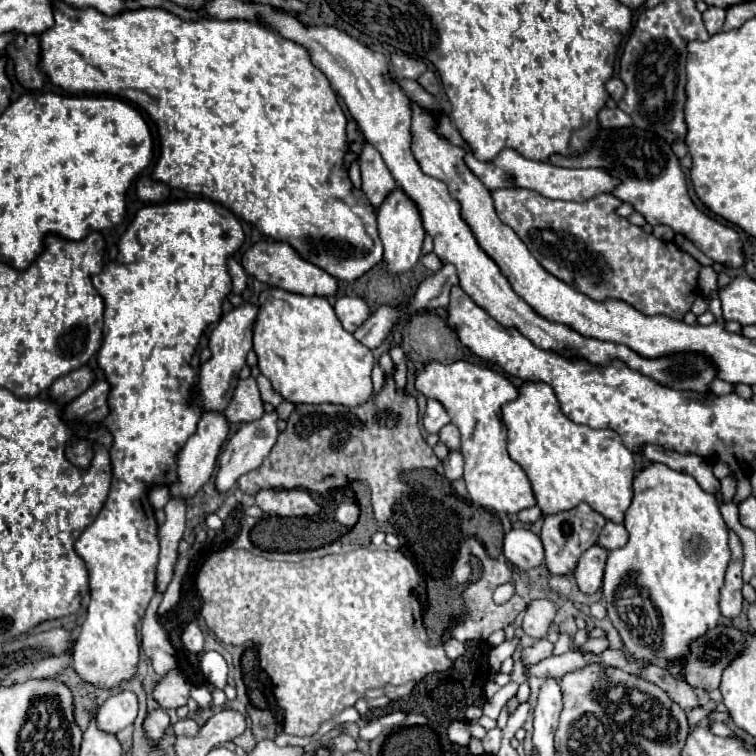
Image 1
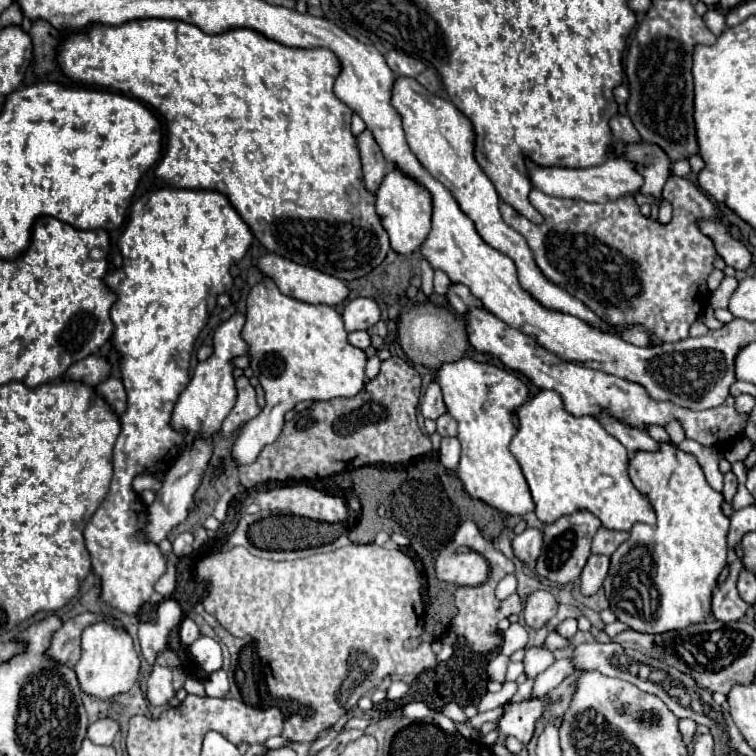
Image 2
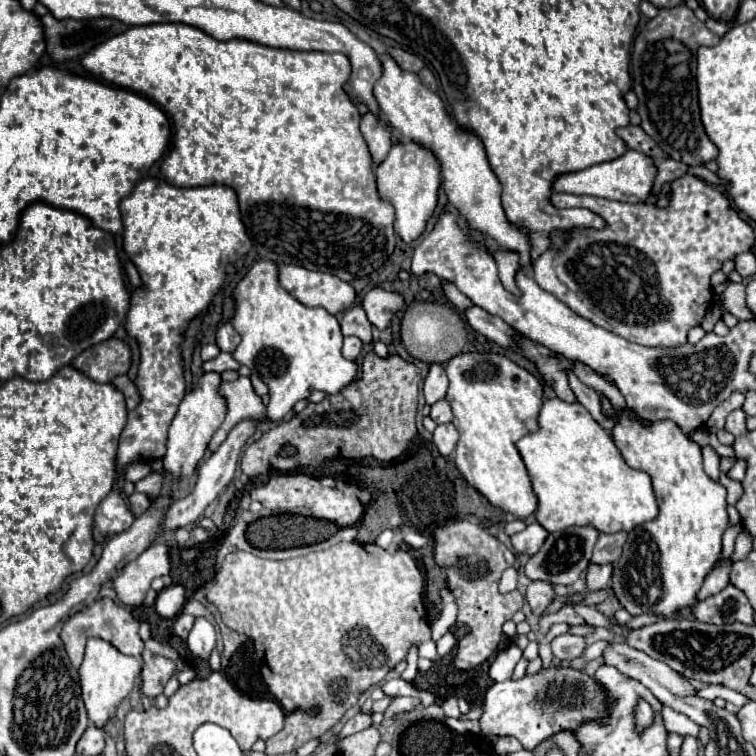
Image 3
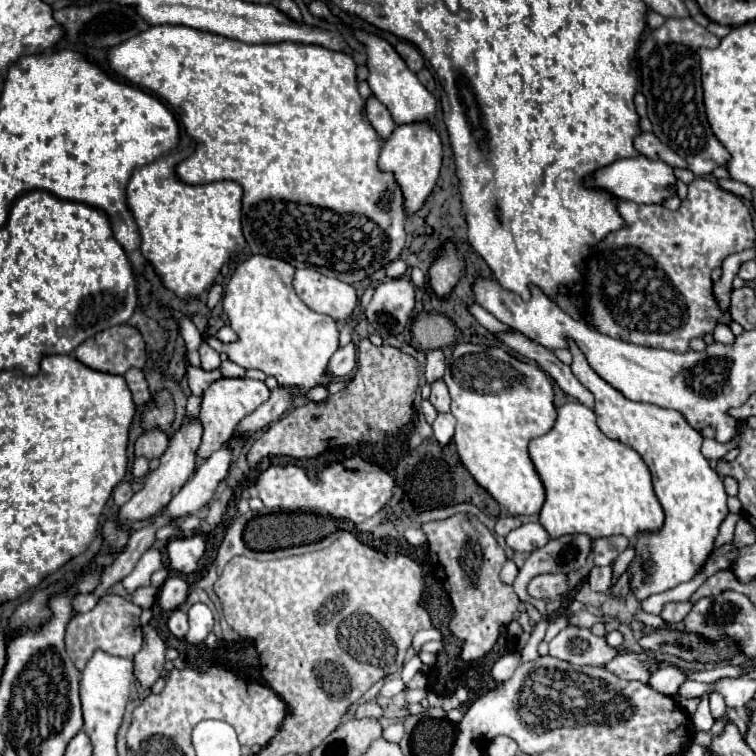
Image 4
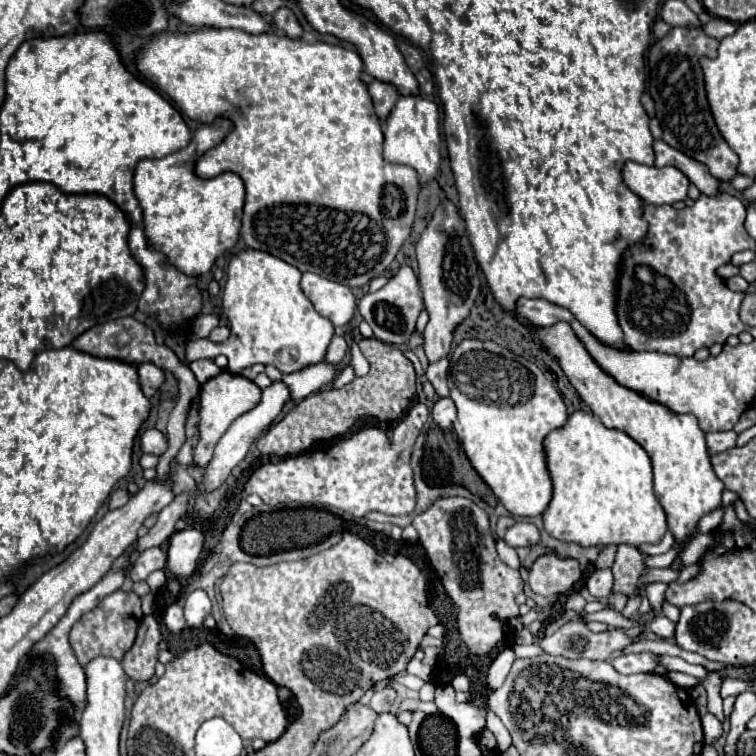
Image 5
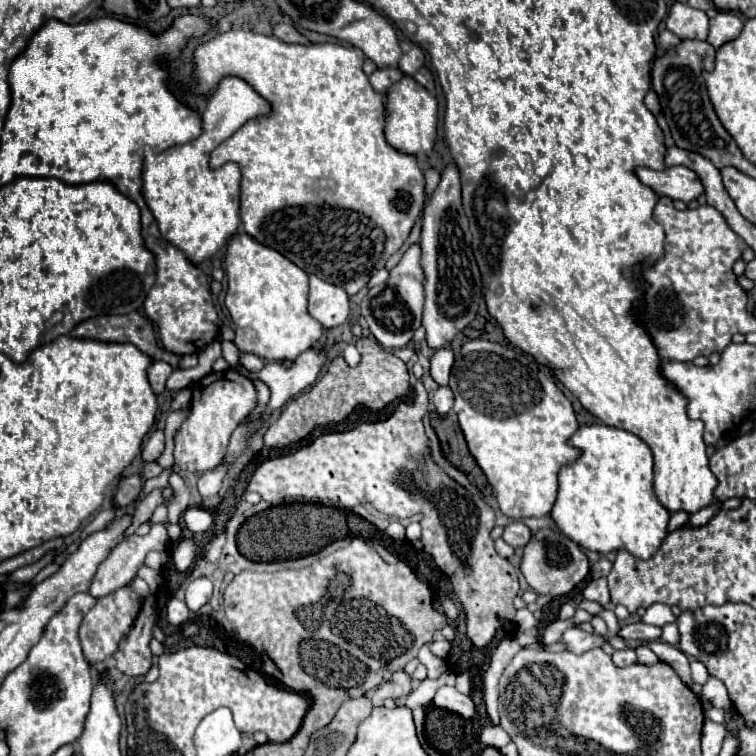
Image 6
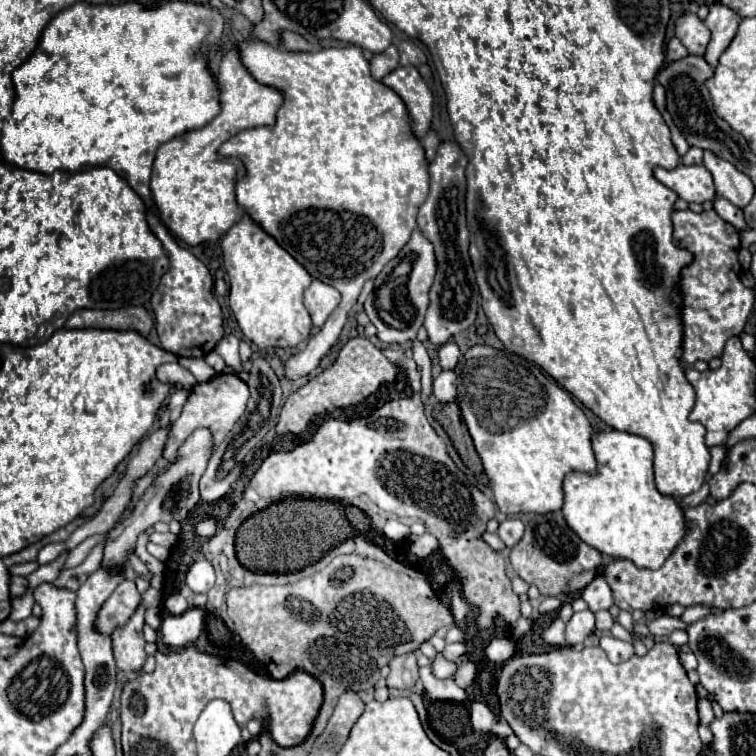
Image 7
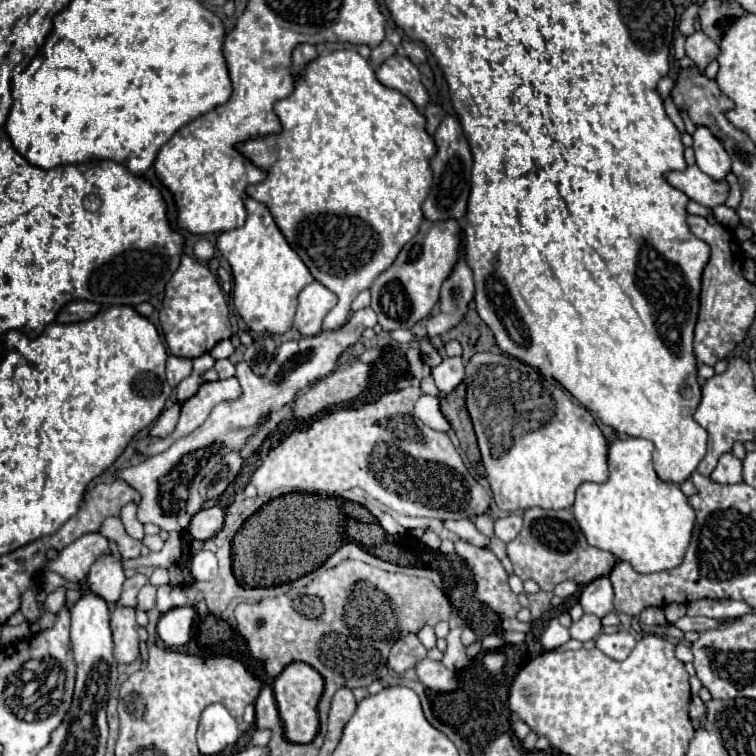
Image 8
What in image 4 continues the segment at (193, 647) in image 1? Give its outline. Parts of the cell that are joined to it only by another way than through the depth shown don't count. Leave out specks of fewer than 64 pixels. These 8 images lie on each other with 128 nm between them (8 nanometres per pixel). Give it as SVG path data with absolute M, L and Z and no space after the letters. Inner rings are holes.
M174 610L168 620L168 628L176 638L184 638L188 632L188 616L182 610Z

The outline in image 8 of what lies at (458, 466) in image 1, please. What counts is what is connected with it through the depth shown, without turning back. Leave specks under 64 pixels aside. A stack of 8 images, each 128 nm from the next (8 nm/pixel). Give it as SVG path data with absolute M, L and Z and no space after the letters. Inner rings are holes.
M444 358L434 370L432 376L436 380L436 386L440 390L440 394L450 394L464 378L464 364L462 358Z

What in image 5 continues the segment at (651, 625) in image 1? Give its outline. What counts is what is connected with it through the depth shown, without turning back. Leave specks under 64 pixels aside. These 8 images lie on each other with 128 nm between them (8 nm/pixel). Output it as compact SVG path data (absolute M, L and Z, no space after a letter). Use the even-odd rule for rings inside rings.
M558 322L548 330L538 330L538 334L548 352L558 358L560 368L576 388L578 396L602 420L602 424L606 428L626 432L650 456L654 468L654 492L668 516L668 530L674 536L674 550L678 552L670 568L680 570L680 554L694 538L700 518L710 514L712 510L722 508L724 492L724 484L712 470L704 432L700 430L696 418L692 418L690 414L674 414L668 408L656 402L648 402L640 394L620 386L592 360L592 356L586 352L586 348L566 322Z

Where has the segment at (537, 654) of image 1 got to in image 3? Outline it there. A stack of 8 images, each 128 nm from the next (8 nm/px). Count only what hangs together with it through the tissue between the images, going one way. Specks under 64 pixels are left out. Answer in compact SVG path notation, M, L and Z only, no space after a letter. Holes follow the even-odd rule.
M562 634L552 640L552 652L560 660L574 660L578 654L582 654L586 648L586 642L582 636L572 636L572 634Z

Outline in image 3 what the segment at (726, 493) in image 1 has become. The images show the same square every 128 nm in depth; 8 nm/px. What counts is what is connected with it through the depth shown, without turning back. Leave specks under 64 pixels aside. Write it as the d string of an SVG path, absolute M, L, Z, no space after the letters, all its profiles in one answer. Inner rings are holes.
M722 472L722 476L720 476L720 484L728 490L728 504L736 504L738 500L740 500L740 496L742 496L742 484L738 482L738 480L732 480L732 478L728 478L728 474L726 472Z

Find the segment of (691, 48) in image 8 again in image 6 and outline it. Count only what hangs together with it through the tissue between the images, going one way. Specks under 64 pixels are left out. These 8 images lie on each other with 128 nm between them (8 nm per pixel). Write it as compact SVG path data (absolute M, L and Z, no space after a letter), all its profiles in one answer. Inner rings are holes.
M674 2L666 16L666 28L672 30L680 40L684 40L684 38L706 40L708 16L702 10L690 8L688 4Z

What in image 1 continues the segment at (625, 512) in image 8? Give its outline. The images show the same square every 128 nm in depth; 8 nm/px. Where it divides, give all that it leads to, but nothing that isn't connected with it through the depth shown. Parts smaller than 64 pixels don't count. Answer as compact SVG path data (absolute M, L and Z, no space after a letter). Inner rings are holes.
M524 382L518 398L502 406L502 422L508 430L508 454L526 472L544 514L588 502L606 520L618 524L624 520L624 512L632 502L636 464L634 454L614 430L594 430L566 418L546 382Z

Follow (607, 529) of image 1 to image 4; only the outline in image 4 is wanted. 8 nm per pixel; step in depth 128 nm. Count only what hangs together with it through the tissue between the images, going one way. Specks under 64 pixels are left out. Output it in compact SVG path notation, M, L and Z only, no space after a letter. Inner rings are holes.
M608 536L608 538L596 538L594 540L594 564L606 566L612 564L624 550L628 548L626 536Z

